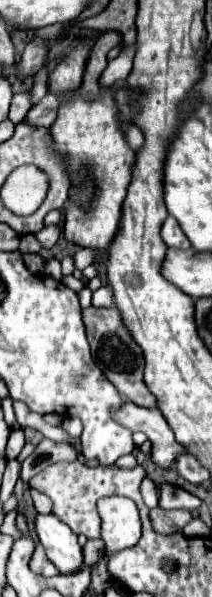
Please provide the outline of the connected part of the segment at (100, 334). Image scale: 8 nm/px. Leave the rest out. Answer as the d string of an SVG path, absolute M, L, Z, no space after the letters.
M112 305L108 309L96 309L96 307L88 307L82 311L82 321L86 325L86 335L92 347L92 355L94 361L98 363L98 367L104 371L104 375L108 377L110 383L114 383L114 387L118 387L118 391L124 395L126 401L132 401L140 407L146 409L154 409L156 407L156 397L150 393L150 389L146 387L142 375L144 375L144 355L140 345L134 341L134 337L130 335L128 327L122 321L120 311Z

